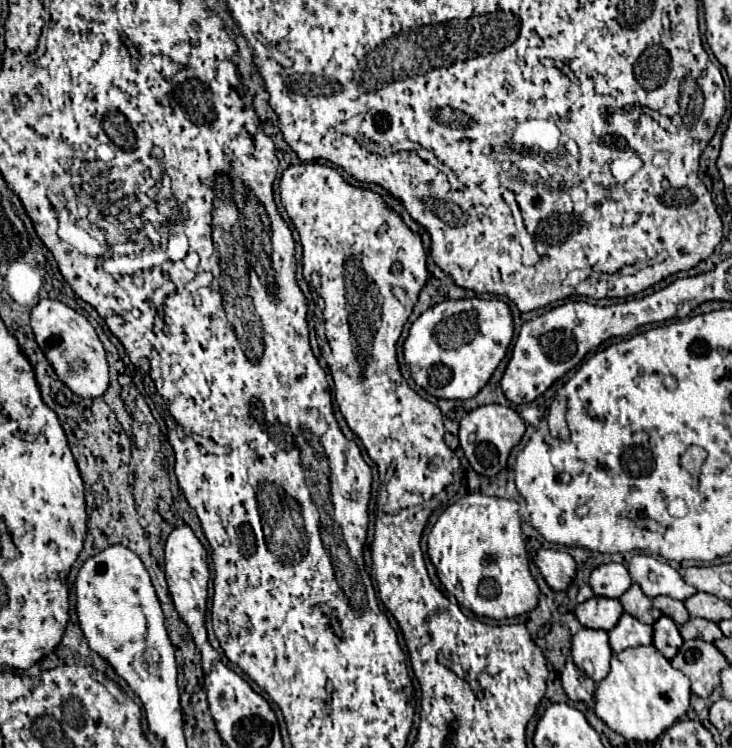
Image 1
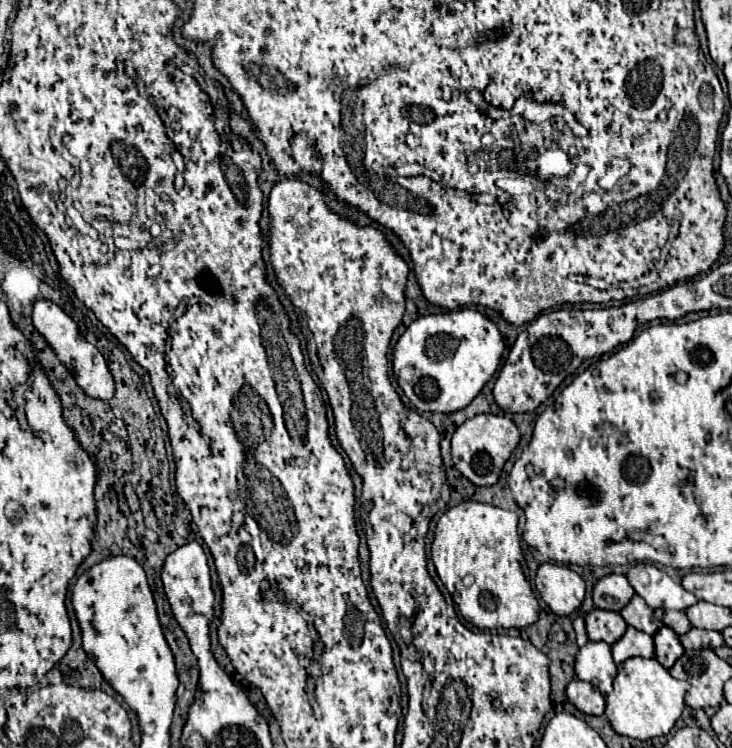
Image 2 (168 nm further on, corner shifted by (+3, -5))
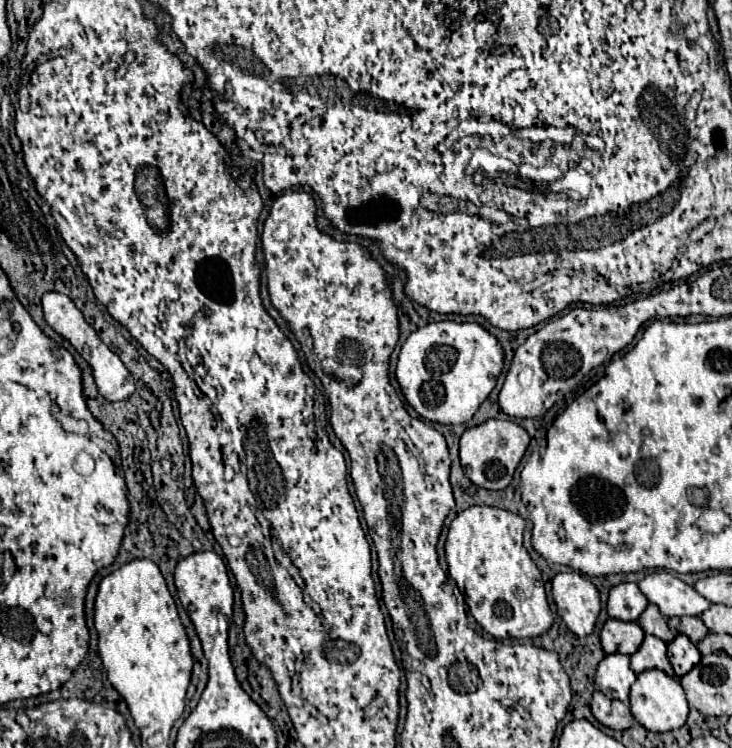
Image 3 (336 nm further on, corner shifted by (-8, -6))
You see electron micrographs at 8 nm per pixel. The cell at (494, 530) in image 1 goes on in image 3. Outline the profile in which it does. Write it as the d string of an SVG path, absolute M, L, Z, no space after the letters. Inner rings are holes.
M469 507L449 527L445 543L448 575L463 593L475 621L495 639L539 637L553 623L541 571L523 545L523 529L523 517L497 507Z

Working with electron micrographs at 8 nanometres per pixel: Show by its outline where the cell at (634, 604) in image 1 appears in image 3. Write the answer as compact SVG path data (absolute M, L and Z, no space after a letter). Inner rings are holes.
M649 605L649 607L643 611L643 615L639 617L639 625L643 627L645 633L655 635L655 637L663 639L665 643L669 643L669 641L675 637L673 631L667 627L665 617L659 613L659 607L655 607L655 605Z

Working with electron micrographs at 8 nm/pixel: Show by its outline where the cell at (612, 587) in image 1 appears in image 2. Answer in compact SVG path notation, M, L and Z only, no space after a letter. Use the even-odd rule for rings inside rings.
M608 574L600 578L592 590L596 608L614 610L614 612L620 612L630 602L632 596L634 596L634 590L628 584L624 574Z

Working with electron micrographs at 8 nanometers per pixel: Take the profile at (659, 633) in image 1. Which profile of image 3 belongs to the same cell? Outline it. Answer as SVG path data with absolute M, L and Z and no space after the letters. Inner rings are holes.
M677 635L667 645L667 649L669 649L669 661L671 661L677 677L683 677L685 673L689 673L701 661L697 647L685 635Z

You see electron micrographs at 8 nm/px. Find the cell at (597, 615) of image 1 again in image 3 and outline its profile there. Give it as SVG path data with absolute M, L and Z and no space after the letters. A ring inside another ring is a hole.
M609 619L601 629L601 645L605 653L625 653L633 655L643 643L643 629L635 621L617 621Z

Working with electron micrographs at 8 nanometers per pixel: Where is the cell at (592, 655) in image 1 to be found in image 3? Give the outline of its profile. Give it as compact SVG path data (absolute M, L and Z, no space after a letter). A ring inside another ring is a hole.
M613 653L605 655L597 667L595 685L609 699L619 699L623 703L629 701L629 689L635 683L637 675L629 667L629 655Z

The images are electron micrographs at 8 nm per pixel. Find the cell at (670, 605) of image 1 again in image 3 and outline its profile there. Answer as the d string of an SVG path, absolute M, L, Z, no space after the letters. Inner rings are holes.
M671 617L669 627L687 635L693 643L699 643L709 633L709 629L703 625L699 617Z

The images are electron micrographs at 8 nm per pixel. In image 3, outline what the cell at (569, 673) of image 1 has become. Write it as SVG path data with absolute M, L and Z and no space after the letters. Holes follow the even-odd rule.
M597 691L593 695L591 711L599 723L603 723L605 727L615 729L615 731L625 731L625 729L633 727L633 723L635 723L633 715L629 711L629 705L625 705L617 699L609 699L601 691Z

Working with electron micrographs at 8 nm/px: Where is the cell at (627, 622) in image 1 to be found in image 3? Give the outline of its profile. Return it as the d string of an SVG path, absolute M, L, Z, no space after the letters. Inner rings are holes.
M645 635L637 653L631 655L631 669L635 673L647 671L647 669L661 669L663 673L673 675L673 667L667 659L667 643L653 635Z

